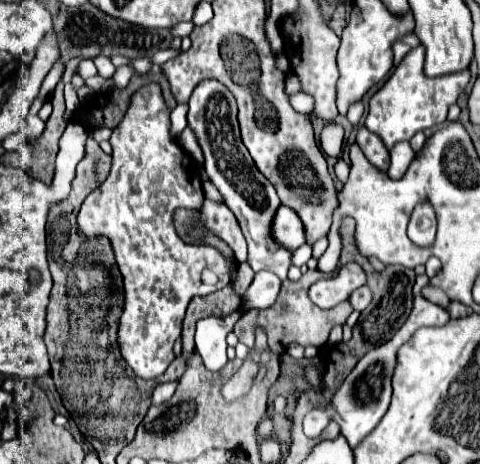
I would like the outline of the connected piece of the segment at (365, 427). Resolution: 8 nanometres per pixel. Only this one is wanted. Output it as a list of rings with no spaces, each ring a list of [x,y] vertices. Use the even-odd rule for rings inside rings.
[[[422,296],[414,298],[414,308],[410,318],[406,320],[406,324],[382,346],[370,350],[366,356],[362,356],[358,360],[358,364],[352,368],[352,372],[346,376],[346,380],[342,382],[342,386],[338,388],[338,392],[332,396],[330,404],[326,408],[320,408],[322,418],[326,422],[336,422],[340,426],[340,434],[348,440],[350,448],[356,448],[360,444],[360,440],[364,440],[374,426],[382,420],[382,416],[386,414],[388,406],[390,406],[390,396],[392,396],[392,372],[396,366],[396,350],[410,340],[410,336],[422,328],[422,326],[442,326],[450,320],[448,312],[432,302],[428,302]]]

